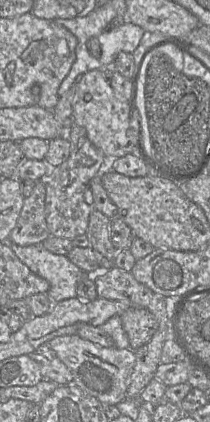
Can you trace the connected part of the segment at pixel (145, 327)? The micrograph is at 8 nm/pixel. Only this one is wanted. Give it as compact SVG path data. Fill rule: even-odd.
M130 307L120 315L129 348L136 351L148 343L158 329L155 316L143 308Z

